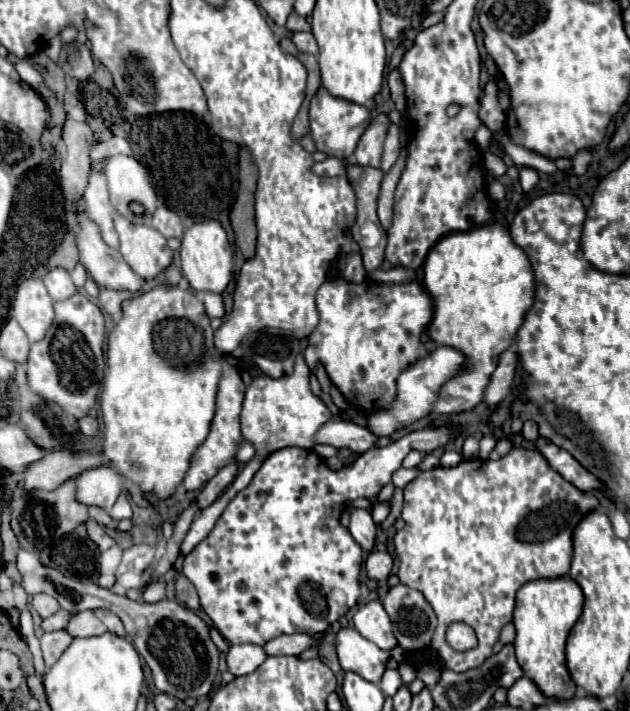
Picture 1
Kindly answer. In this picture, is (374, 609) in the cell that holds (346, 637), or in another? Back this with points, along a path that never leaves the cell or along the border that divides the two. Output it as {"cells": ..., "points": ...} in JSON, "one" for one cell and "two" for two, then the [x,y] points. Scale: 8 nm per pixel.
{"cells":"two","points":[[353,627],[357,629],[357,632],[363,638],[370,640],[381,650],[391,651],[398,645]]}

